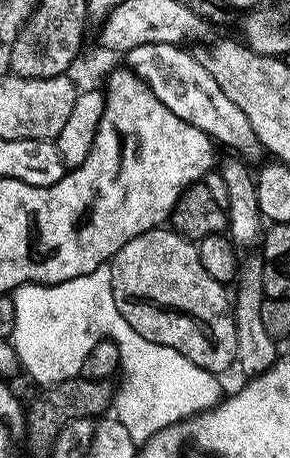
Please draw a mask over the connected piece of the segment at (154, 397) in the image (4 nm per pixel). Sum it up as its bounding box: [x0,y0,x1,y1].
[105,312,225,432]

